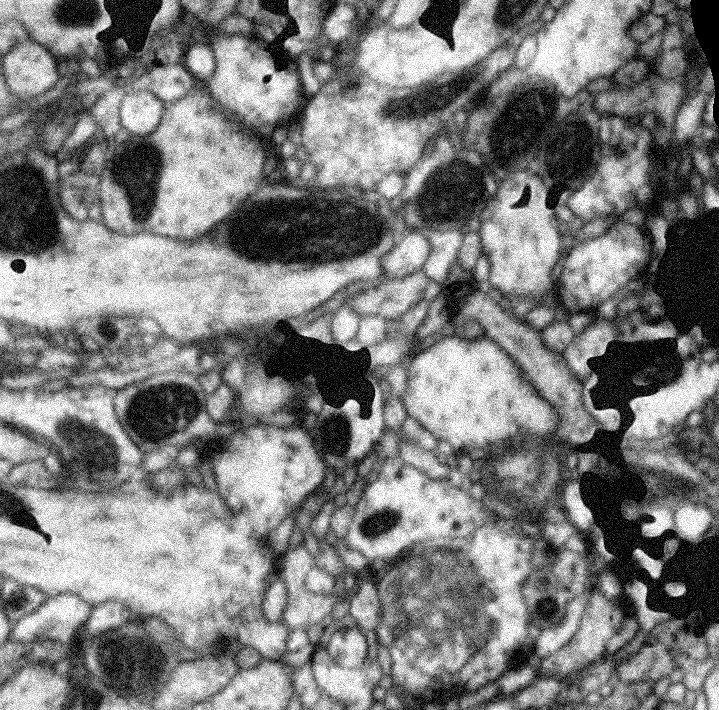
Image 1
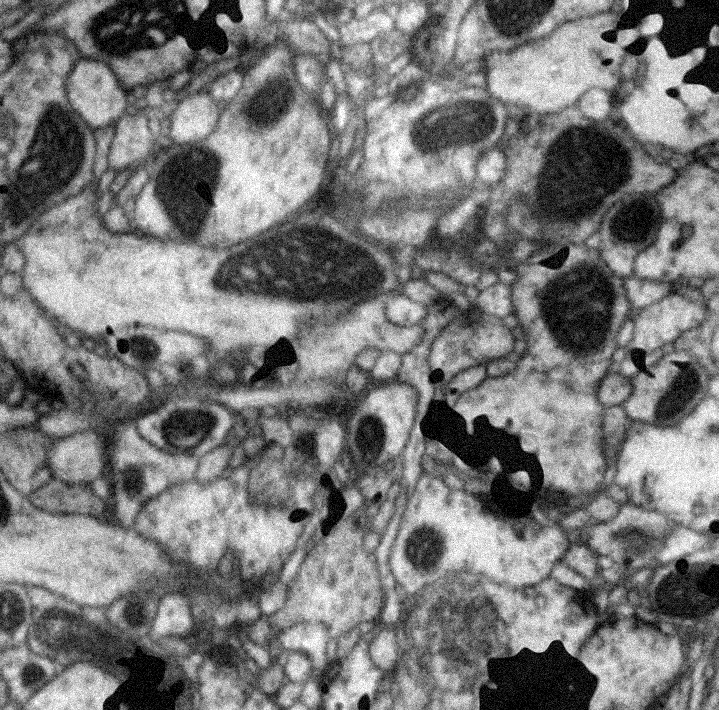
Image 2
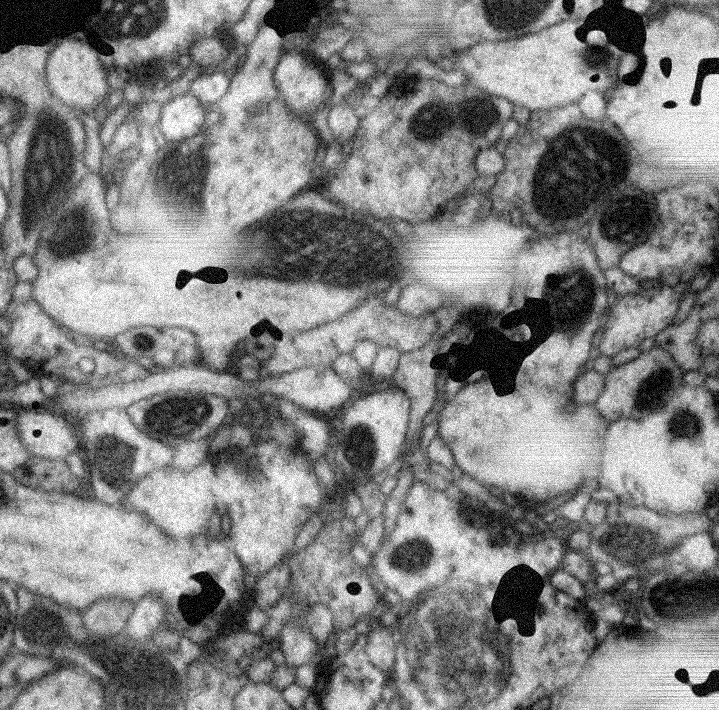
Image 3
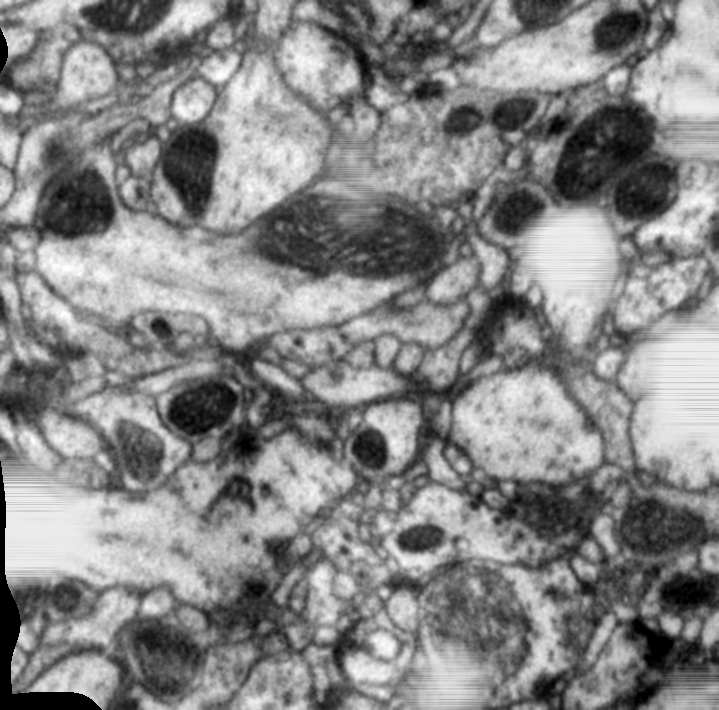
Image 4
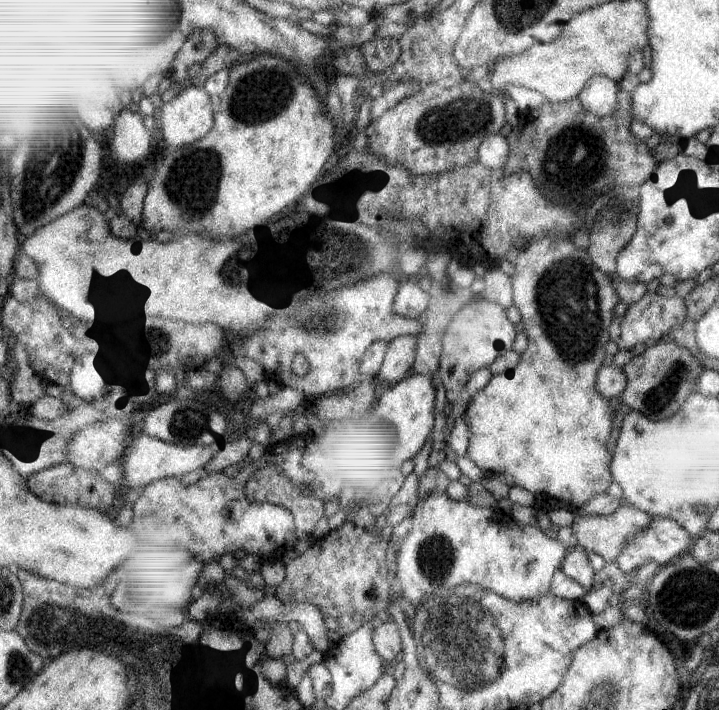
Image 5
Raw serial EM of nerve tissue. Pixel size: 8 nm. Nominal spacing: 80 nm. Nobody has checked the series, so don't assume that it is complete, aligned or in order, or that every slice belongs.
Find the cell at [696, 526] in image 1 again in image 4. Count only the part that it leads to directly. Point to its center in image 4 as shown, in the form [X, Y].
[715, 557]

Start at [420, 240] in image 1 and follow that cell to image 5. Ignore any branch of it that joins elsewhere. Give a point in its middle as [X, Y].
[411, 301]

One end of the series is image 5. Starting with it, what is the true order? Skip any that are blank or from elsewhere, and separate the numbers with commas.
5, 2, 3, 4, 1

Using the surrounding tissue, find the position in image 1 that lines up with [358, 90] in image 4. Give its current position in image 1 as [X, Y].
[286, 96]

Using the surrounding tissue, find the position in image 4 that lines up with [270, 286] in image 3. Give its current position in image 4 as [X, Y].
[291, 277]

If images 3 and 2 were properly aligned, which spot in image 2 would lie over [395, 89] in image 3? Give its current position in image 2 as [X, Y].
[400, 94]

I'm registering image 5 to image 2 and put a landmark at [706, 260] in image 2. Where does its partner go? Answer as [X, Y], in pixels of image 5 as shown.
[687, 256]

